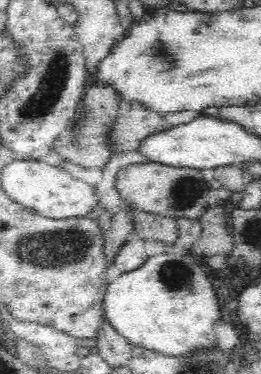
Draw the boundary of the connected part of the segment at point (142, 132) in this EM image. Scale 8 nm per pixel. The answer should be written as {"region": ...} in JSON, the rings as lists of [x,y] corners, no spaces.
{"region":[[[138,103],[121,106],[118,119],[110,131],[114,151],[138,151],[139,141],[150,132],[163,130],[177,123],[186,123],[200,114],[197,111],[178,111],[174,115],[159,114],[146,111]]]}

